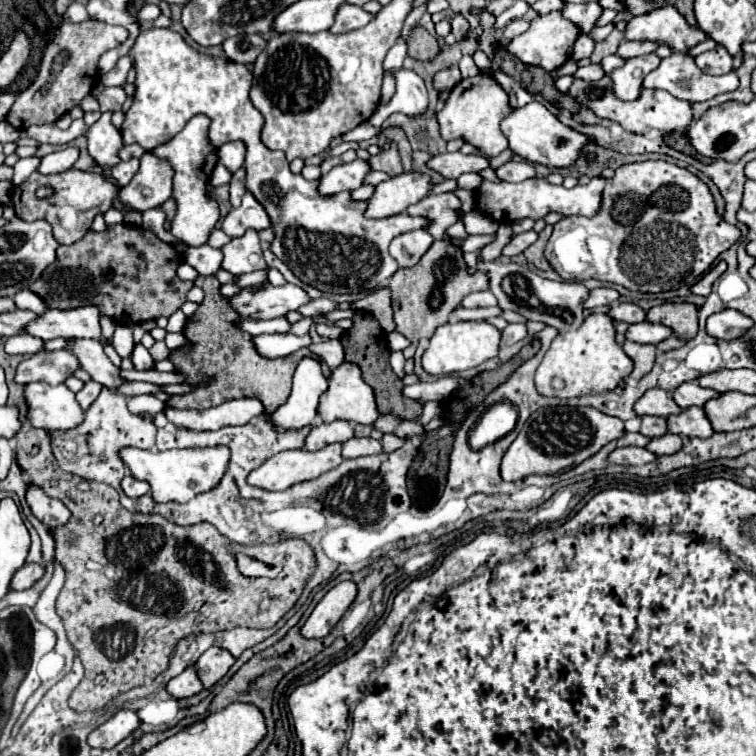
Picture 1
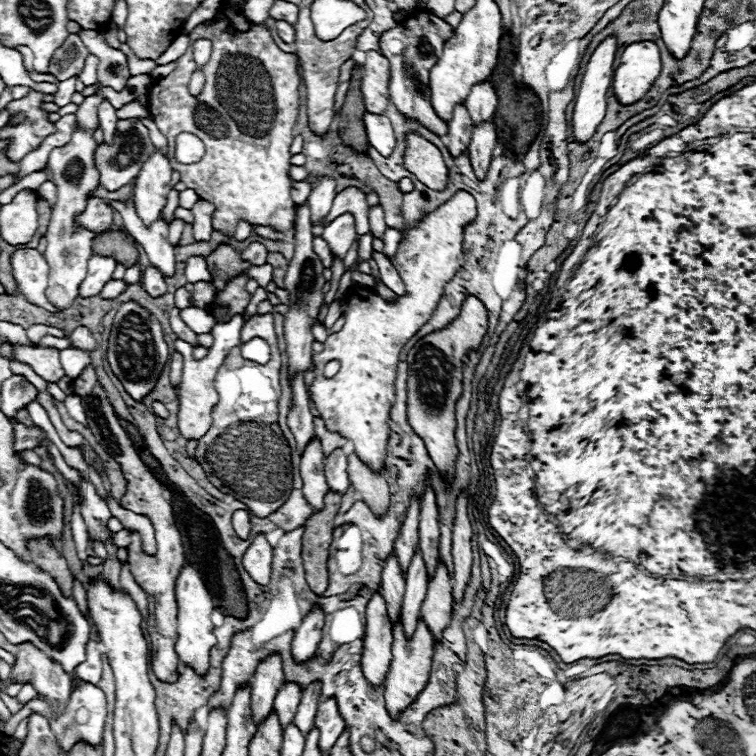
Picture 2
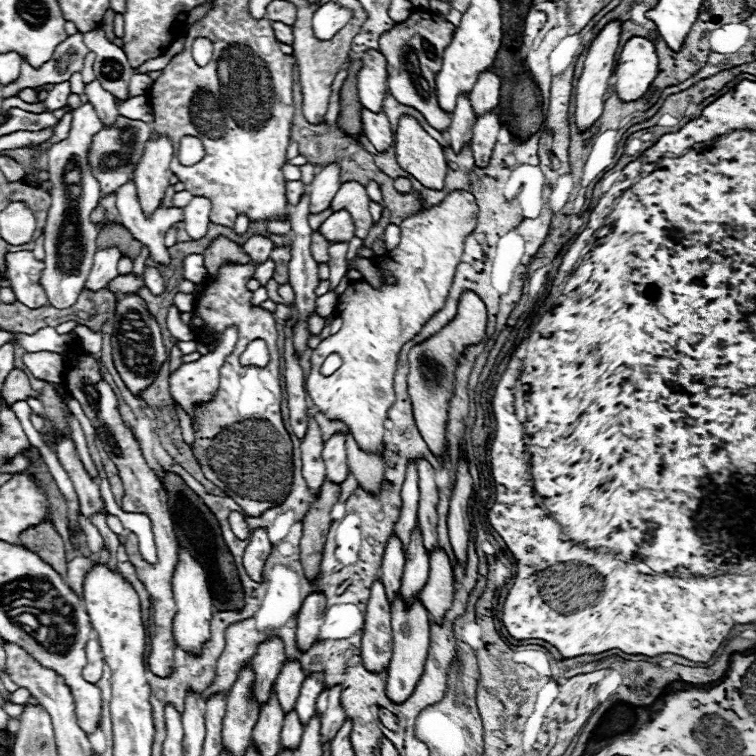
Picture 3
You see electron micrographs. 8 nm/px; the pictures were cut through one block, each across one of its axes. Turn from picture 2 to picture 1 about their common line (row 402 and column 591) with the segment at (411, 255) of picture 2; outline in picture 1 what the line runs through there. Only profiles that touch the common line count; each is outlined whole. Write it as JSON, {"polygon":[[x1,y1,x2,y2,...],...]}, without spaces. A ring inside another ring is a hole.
{"polygon":[[590,314,580,328,560,332,550,350,544,354,542,364,536,370,534,382,542,396,574,398,584,394,600,394,616,388,632,372,632,360,622,352,614,338,612,318,606,314]]}

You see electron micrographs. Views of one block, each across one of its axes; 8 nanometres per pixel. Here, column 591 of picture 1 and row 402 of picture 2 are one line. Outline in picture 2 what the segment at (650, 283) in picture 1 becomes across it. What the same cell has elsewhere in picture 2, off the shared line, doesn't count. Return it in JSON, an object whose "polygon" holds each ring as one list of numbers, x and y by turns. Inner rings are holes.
{"polygon":[[256,314,242,326,242,342,252,338,266,340,272,358,268,364,256,364,242,358,240,348,228,354,216,376,216,392,220,398,212,408,212,426,198,440,194,460,220,492,244,502,254,516,266,518,288,500,292,490,290,446,278,426,280,352,272,314]]}

